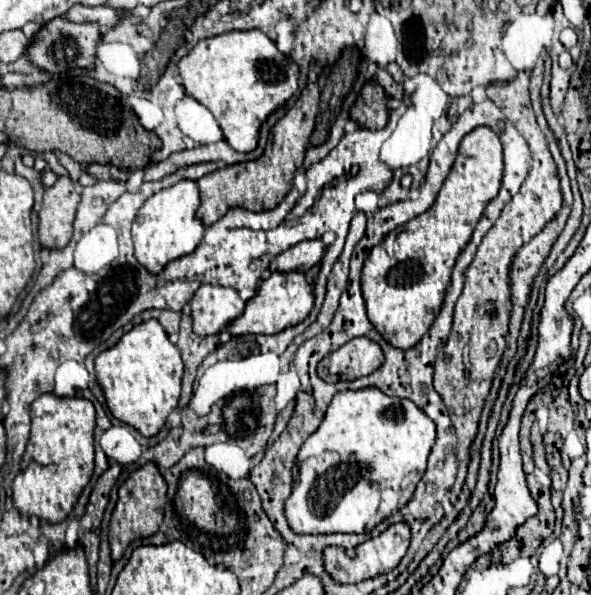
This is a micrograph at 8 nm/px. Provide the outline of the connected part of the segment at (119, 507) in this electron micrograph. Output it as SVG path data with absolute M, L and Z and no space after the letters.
M148 462L134 470L126 482L118 490L118 502L112 512L110 520L110 548L112 548L112 560L120 560L126 546L136 538L146 538L158 532L158 526L164 518L164 504L166 504L166 482L154 462Z

